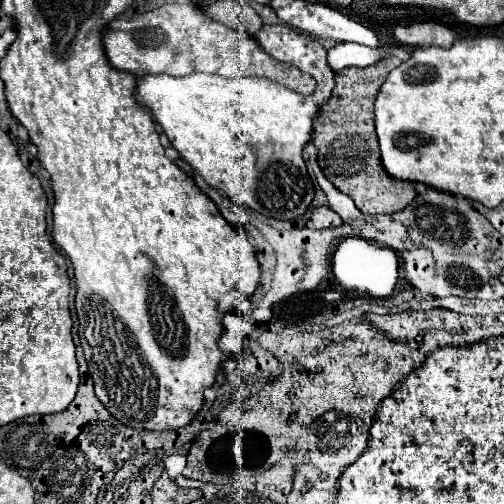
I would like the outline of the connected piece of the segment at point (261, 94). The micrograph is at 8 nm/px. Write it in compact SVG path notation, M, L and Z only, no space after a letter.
M286 24L262 26L254 38L268 56L312 74L312 78L316 80L316 90L310 96L302 96L264 78L220 78L210 74L188 74L182 78L174 78L166 74L146 74L136 78L134 96L144 110L150 110L154 122L162 126L172 148L180 152L180 158L190 164L190 168L200 174L212 188L226 194L232 202L244 208L252 208L254 212L260 212L268 218L296 220L308 210L314 198L314 186L302 160L302 148L306 142L310 142L312 122L320 104L324 104L324 100L328 100L328 96L332 94L334 70L328 66L326 50L318 40L308 38L306 34Z

